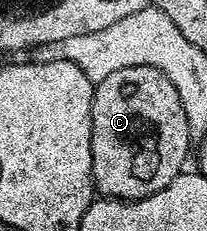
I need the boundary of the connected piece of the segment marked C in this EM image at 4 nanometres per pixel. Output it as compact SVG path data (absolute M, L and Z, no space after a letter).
M126 66L125 68L114 70L114 74L102 78L95 85L92 94L92 183L95 191L101 197L109 200L141 200L166 186L170 186L170 182L174 182L174 178L185 171L186 164L184 164L184 159L187 156L189 159L190 156L188 140L190 141L190 133L186 122L186 110L182 110L182 102L178 98L178 90L174 90L174 85L171 84L170 78L166 78L166 74L162 74L156 68L151 66Z

